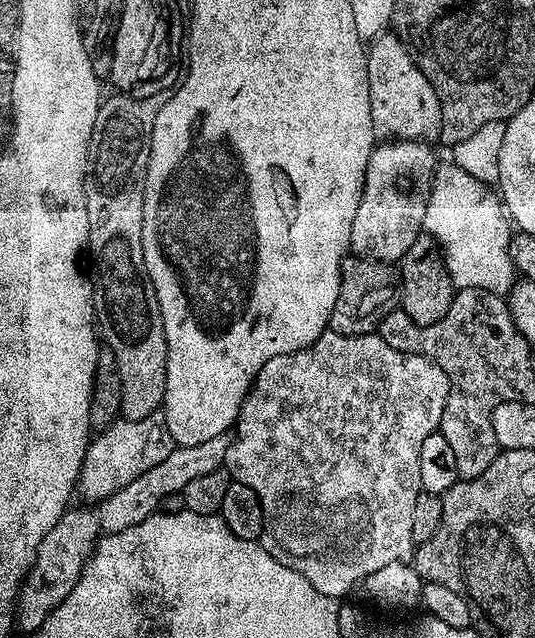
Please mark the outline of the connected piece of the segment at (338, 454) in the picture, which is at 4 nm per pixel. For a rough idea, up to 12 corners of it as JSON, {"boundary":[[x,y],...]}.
{"boundary":[[328,328],[223,466],[336,600],[410,559],[449,376]]}

